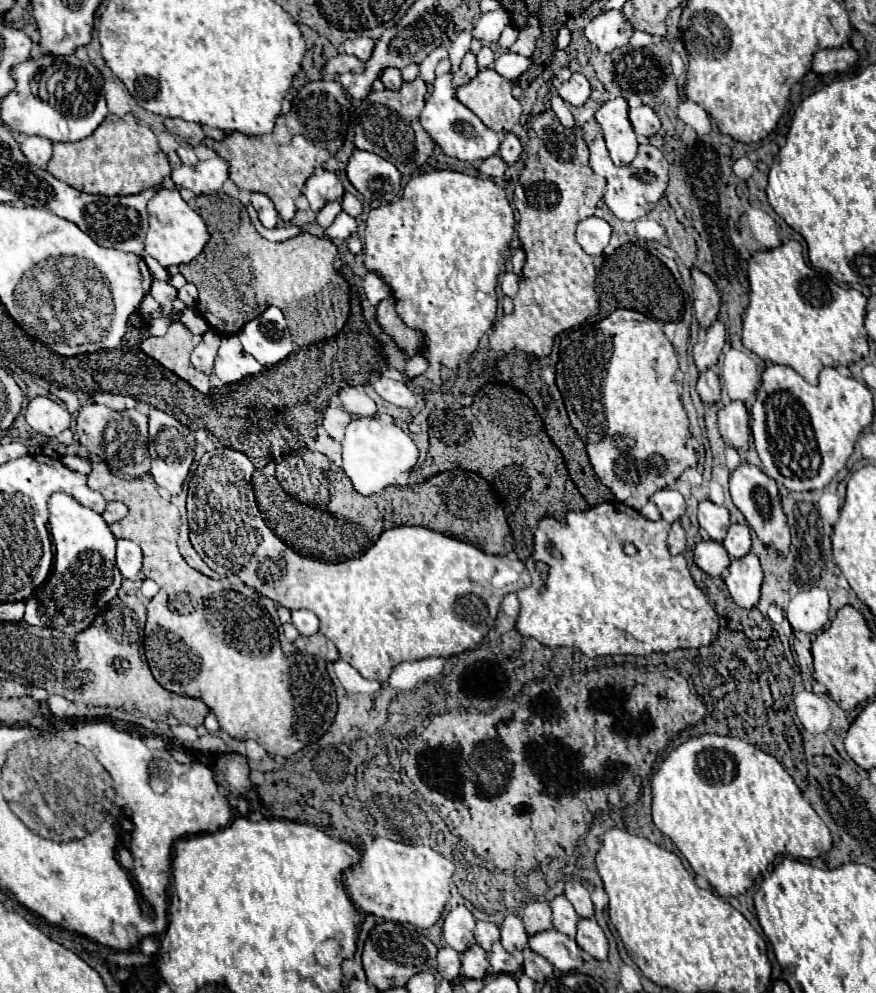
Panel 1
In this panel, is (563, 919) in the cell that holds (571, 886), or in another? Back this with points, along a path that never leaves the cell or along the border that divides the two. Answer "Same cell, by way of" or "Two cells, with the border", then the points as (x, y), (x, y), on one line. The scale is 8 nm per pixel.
Two cells, with the border (564, 894), (568, 898), (568, 901), (570, 901), (570, 903), (572, 903), (572, 905), (574, 906), (576, 913), (579, 915), (579, 918)

